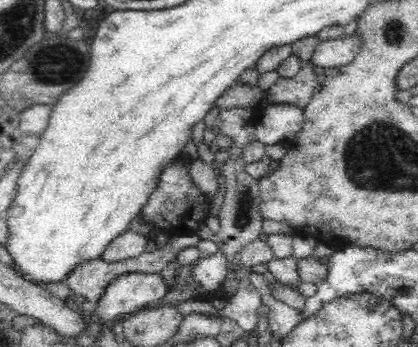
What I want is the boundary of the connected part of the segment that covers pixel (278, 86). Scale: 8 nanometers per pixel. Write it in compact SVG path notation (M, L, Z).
M308 61L301 64L300 71L291 78L278 78L264 97L265 104L290 105L304 109L314 97L316 85L316 72L313 63Z

